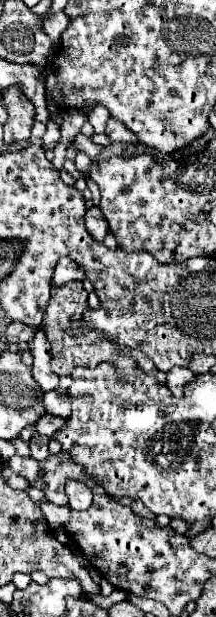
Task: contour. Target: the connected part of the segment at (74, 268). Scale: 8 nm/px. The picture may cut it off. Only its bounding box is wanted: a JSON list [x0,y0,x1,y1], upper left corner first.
[53,257,85,287]

